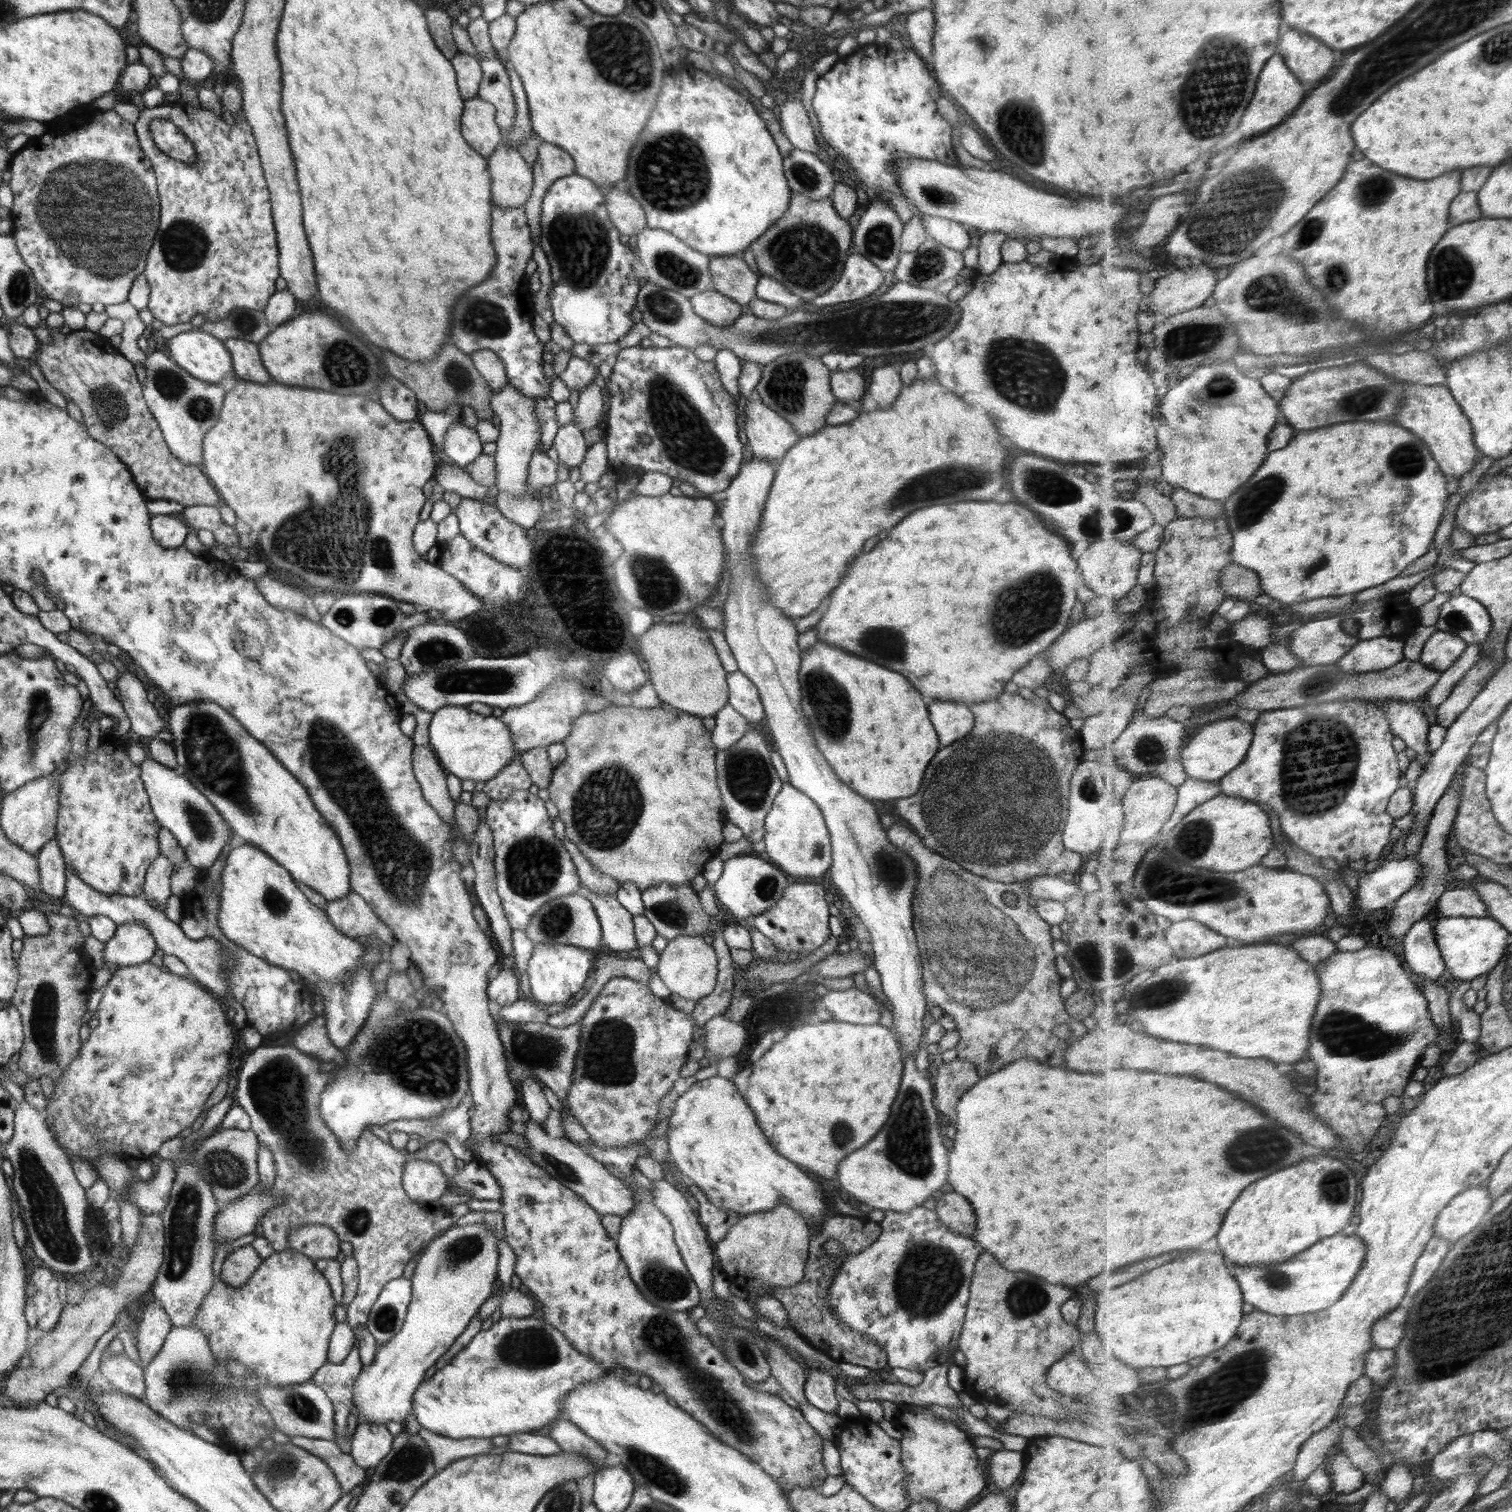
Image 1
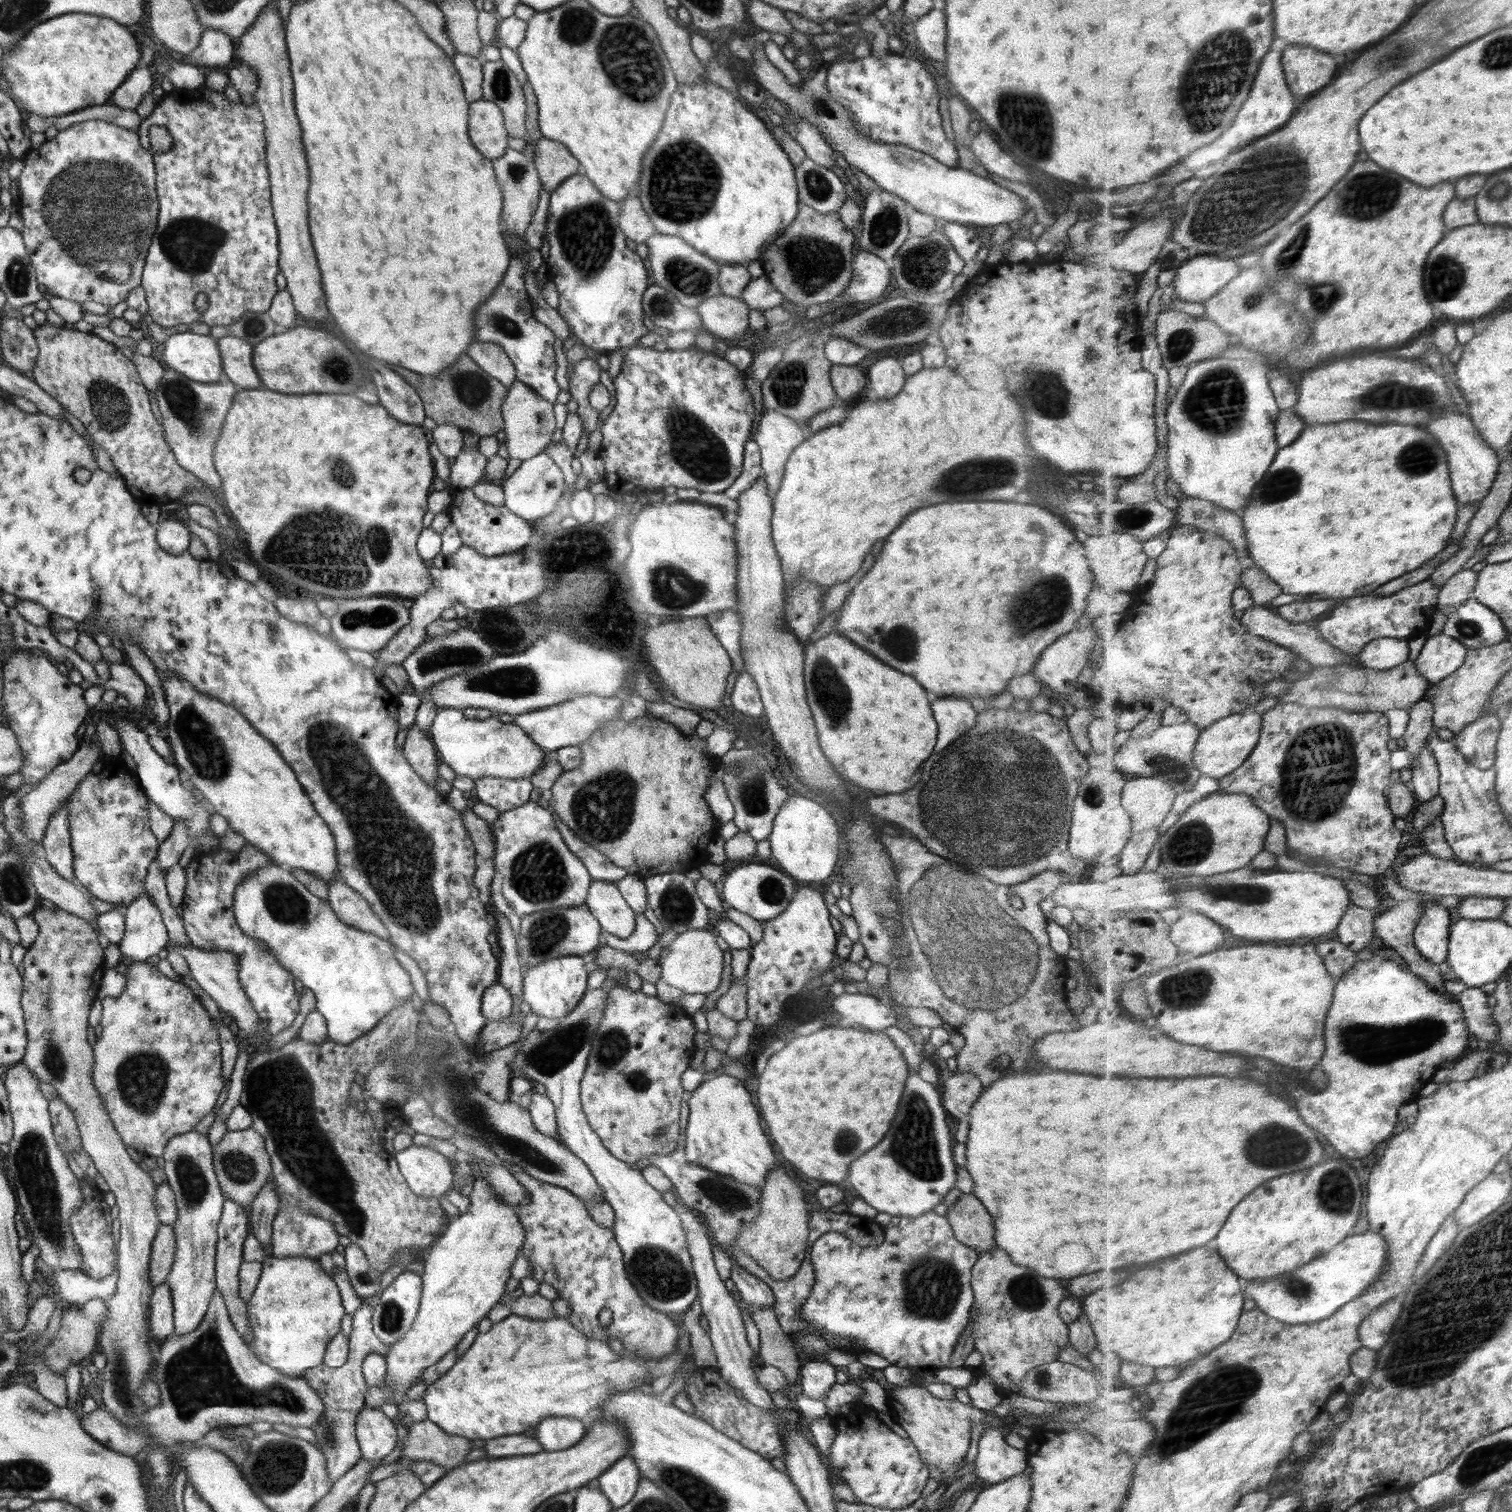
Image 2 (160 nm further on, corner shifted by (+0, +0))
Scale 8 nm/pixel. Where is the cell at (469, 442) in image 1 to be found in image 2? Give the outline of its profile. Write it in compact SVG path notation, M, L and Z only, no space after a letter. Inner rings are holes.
M478 448L461 451L455 459L454 465L445 475L448 485L465 489L485 480L487 456L484 456Z

